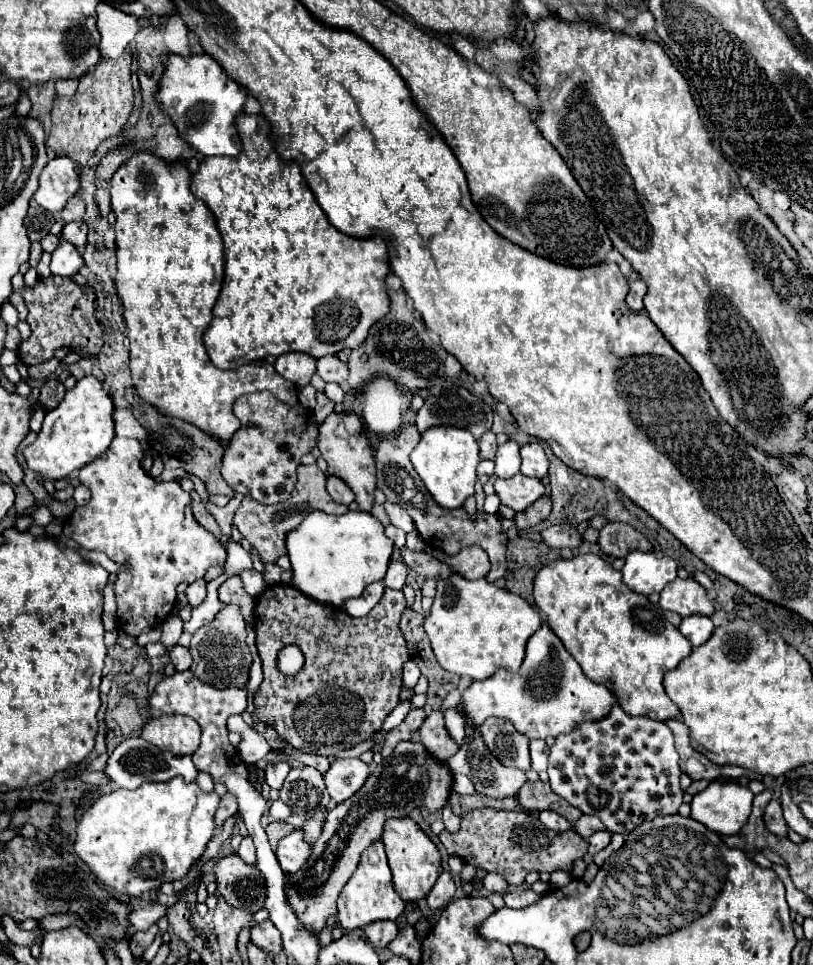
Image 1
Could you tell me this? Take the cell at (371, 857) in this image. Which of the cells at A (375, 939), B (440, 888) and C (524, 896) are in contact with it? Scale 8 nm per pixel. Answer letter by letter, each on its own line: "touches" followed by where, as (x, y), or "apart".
A: touches (378, 920)
B: apart
C: apart

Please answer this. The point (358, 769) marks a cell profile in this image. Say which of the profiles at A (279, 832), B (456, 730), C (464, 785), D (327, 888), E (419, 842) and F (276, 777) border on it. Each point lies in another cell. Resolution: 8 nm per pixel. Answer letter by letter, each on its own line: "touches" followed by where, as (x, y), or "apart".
A: apart
B: apart
C: apart
D: touches (356, 791)
E: apart
F: apart

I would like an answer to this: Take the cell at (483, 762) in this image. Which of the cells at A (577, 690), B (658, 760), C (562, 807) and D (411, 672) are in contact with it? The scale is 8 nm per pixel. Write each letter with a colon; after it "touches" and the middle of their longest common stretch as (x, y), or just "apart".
A: touches (471, 725)
B: apart
C: touches (519, 788)
D: apart

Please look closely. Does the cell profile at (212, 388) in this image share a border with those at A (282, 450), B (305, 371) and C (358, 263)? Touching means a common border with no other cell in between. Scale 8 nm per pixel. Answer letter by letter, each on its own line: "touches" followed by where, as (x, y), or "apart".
A: touches (251, 392)
B: touches (285, 377)
C: touches (220, 287)

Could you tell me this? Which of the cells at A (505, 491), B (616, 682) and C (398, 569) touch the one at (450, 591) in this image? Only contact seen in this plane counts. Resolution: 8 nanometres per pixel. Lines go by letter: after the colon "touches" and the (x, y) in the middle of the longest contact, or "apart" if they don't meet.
A: apart
B: touches (539, 612)
C: apart

